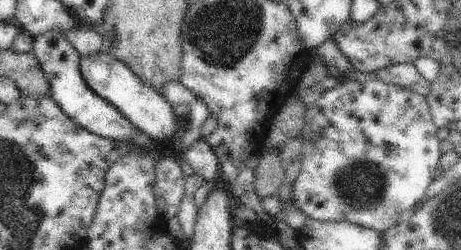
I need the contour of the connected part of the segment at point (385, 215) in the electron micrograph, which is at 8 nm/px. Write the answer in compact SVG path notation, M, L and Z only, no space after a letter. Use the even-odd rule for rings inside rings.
M378 78L364 83L351 80L338 83L305 111L305 125L299 134L303 140L303 159L289 201L317 221L346 221L379 233L392 229L406 212L419 206L435 179L434 170L442 154L438 129L427 98L413 90Z

